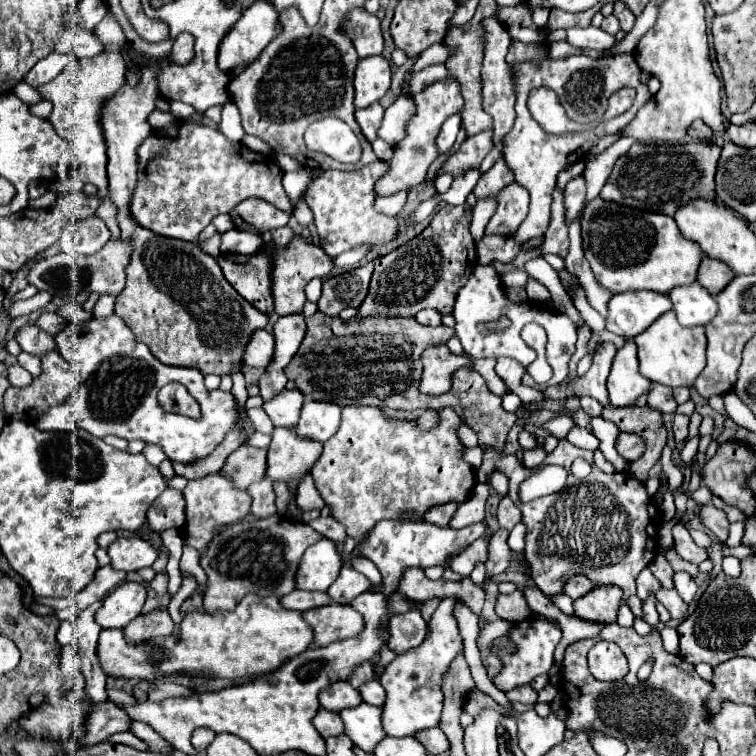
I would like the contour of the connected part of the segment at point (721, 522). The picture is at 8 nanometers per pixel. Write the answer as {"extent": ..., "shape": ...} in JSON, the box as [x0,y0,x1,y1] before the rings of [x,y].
{"extent":[699,505,729,541],"shape":[[[701,505],[701,511],[699,511],[699,519],[703,521],[703,525],[713,531],[719,541],[727,541],[727,535],[729,535],[729,521],[725,517],[725,513],[713,505]]]}

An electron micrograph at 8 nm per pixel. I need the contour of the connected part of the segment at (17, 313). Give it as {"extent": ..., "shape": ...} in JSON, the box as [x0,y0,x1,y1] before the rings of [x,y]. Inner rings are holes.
{"extent":[5,291,53,319],"shape":[[[39,291],[39,293],[37,293],[35,297],[31,297],[31,299],[25,299],[25,301],[17,301],[17,303],[13,303],[13,305],[5,311],[5,315],[7,315],[9,319],[21,317],[21,315],[29,315],[29,313],[33,313],[33,311],[43,309],[51,299],[53,299],[53,297],[51,297],[47,291]]]}

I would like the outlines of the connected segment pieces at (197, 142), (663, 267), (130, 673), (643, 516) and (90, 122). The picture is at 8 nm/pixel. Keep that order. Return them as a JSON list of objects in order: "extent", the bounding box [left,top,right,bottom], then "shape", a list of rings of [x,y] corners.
[{"extent":[129,121,293,241],"shape":[[[179,121],[167,129],[151,131],[137,149],[139,173],[129,201],[129,215],[143,229],[157,235],[197,241],[197,235],[219,213],[229,213],[247,197],[259,197],[277,209],[293,213],[293,203],[281,183],[281,167],[267,155],[229,141],[217,127]]]},{"extent":[581,197,703,293],"shape":[[[595,197],[583,209],[581,237],[583,237],[583,251],[585,251],[585,257],[587,257],[593,273],[595,273],[595,279],[599,281],[601,287],[605,287],[611,293],[635,291],[635,289],[651,289],[651,291],[665,293],[677,285],[693,283],[697,277],[697,267],[703,259],[703,253],[699,251],[697,243],[687,241],[679,233],[673,217],[663,215],[663,213],[651,213],[651,211],[625,207],[619,203],[605,201],[601,197]]]},{"extent":[97,595,311,679],"shape":[[[245,595],[235,611],[215,611],[215,613],[187,613],[181,621],[179,635],[167,635],[149,639],[143,645],[133,645],[123,637],[121,629],[103,629],[99,635],[97,655],[101,659],[103,671],[111,677],[127,677],[127,679],[157,679],[171,673],[187,673],[201,677],[225,677],[225,679],[241,679],[247,675],[263,675],[281,667],[287,659],[303,653],[311,645],[311,627],[301,619],[299,611],[289,611],[279,605],[277,597],[261,597],[261,595]]]},{"extent":[481,439,657,599],"shape":[[[559,439],[559,445],[549,453],[543,465],[561,465],[571,469],[573,459],[583,457],[591,463],[591,477],[577,479],[569,473],[565,487],[559,493],[539,497],[531,503],[521,503],[517,497],[519,483],[531,475],[515,455],[503,455],[495,449],[487,449],[483,455],[481,471],[503,471],[509,477],[509,497],[521,511],[521,521],[527,527],[525,535],[525,559],[531,567],[531,577],[537,587],[547,595],[563,591],[567,577],[575,573],[587,575],[597,585],[617,585],[623,589],[623,599],[635,593],[635,577],[651,563],[655,547],[653,519],[657,519],[657,505],[651,503],[645,485],[627,473],[607,475],[593,463],[593,451],[585,451]]]},{"extent":[37,51,127,237],"shape":[[[103,51],[97,57],[81,59],[67,65],[53,81],[37,87],[39,95],[53,103],[51,119],[57,119],[57,127],[61,127],[61,137],[69,141],[71,151],[79,161],[79,179],[97,187],[101,204],[96,215],[105,222],[113,237],[119,237],[121,231],[116,220],[116,207],[108,199],[107,155],[105,156],[105,143],[99,127],[99,109],[103,101],[109,99],[125,83],[125,73],[127,63],[123,55]]]}]

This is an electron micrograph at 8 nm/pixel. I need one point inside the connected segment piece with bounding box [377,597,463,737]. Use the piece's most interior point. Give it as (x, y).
(413, 700)

